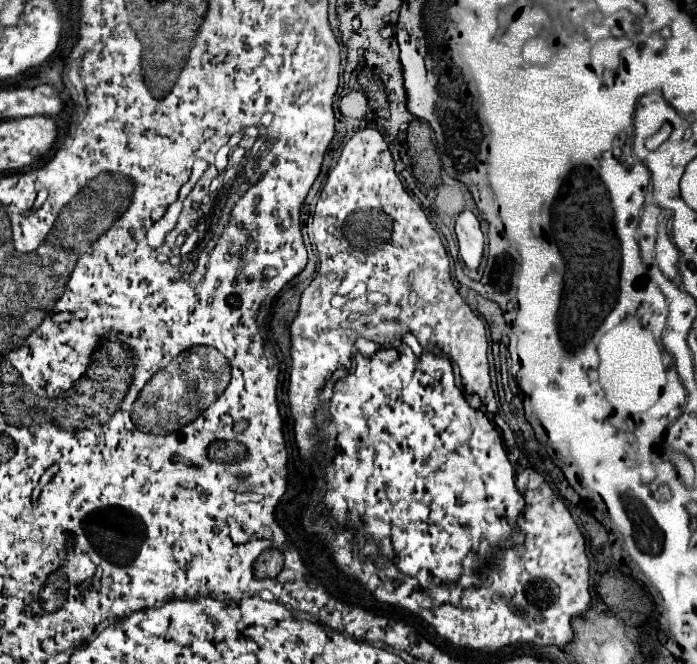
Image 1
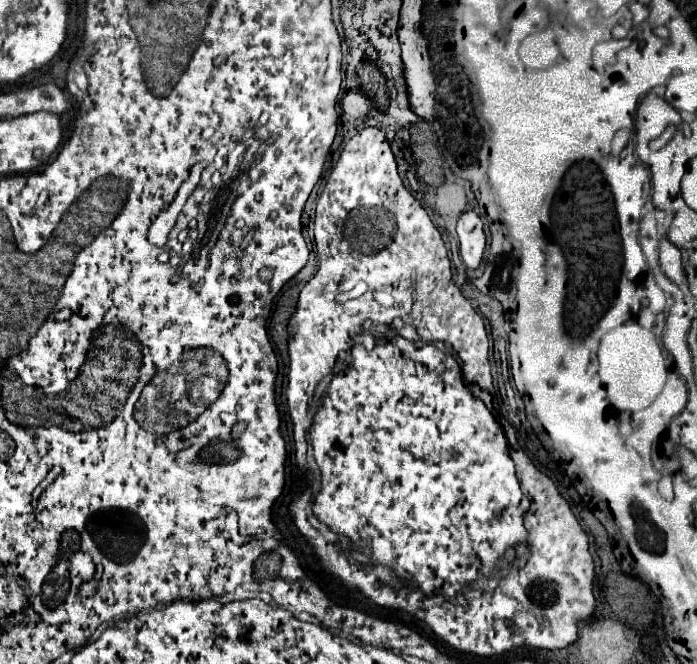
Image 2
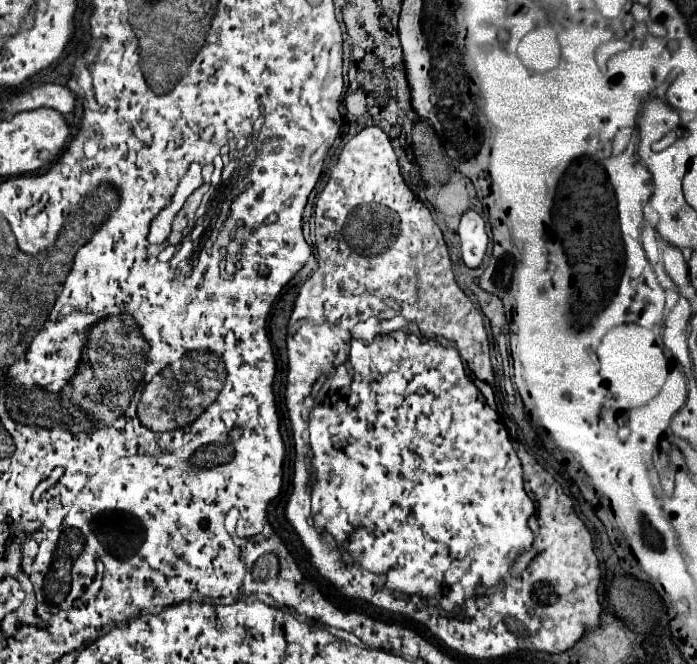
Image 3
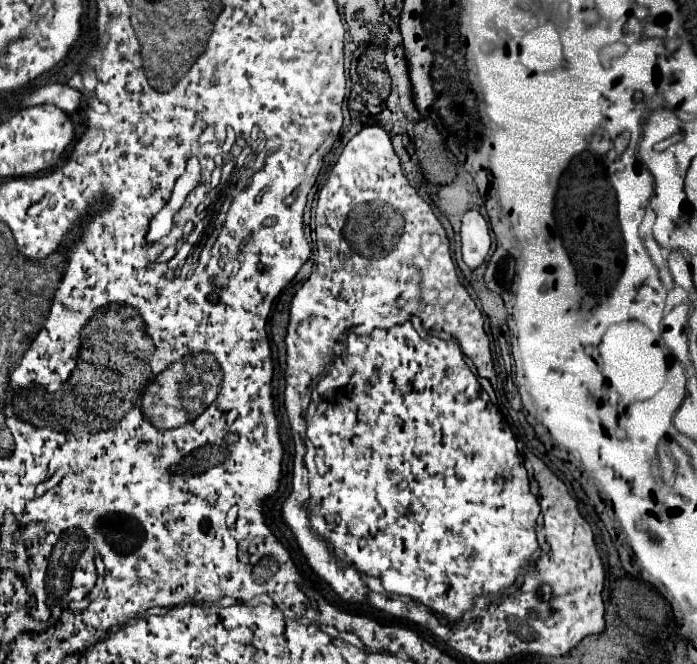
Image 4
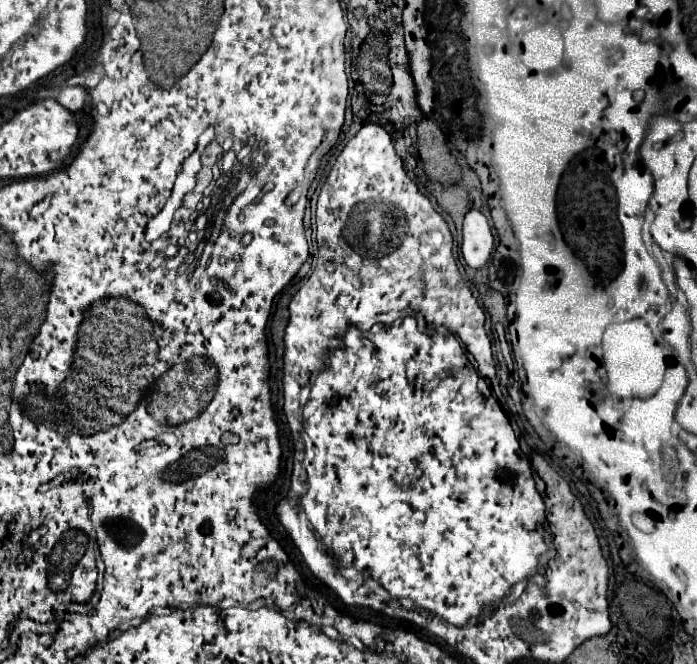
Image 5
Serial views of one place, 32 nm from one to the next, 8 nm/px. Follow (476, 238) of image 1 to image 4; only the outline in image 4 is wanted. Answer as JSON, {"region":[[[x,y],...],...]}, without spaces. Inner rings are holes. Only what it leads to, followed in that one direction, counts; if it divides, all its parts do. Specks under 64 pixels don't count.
{"region":[[[468,210],[462,216],[462,228],[460,228],[460,240],[462,240],[462,258],[468,268],[478,268],[484,264],[488,250],[490,250],[490,232],[488,222],[484,216],[476,210]]]}

